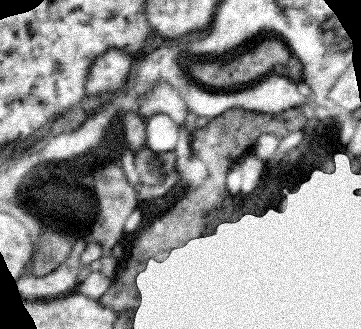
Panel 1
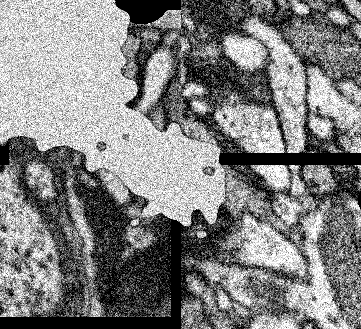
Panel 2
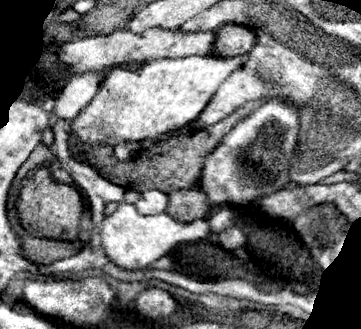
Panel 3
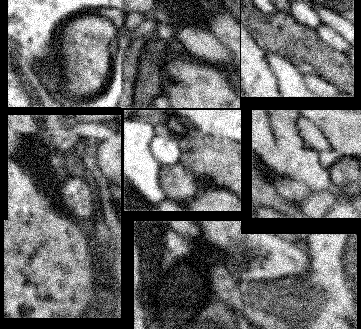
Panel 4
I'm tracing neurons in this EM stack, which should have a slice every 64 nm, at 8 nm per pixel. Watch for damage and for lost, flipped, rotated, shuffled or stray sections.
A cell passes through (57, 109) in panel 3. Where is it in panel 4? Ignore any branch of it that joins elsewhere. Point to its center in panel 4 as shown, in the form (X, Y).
(204, 45)

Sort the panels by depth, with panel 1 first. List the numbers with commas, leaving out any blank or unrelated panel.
1, 2, 4, 3

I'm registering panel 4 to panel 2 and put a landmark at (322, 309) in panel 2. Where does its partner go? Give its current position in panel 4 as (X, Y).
(343, 318)

